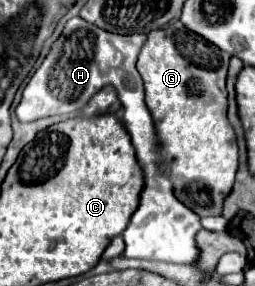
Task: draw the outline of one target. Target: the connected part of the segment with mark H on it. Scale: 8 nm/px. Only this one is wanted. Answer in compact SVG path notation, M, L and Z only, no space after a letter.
M80 16L70 18L62 30L62 36L52 44L52 50L42 62L42 66L30 78L22 94L22 102L16 108L16 116L20 122L34 122L46 116L72 114L82 110L92 98L92 94L100 92L104 86L116 88L118 98L122 102L122 122L128 134L132 136L136 158L144 172L144 188L140 194L138 210L132 214L130 224L122 234L126 242L124 256L174 264L194 264L198 258L194 236L202 226L200 218L182 202L178 202L172 192L172 182L168 178L160 140L156 136L150 112L144 104L144 86L136 70L136 58L144 40L144 34L120 36L102 30L82 20Z

